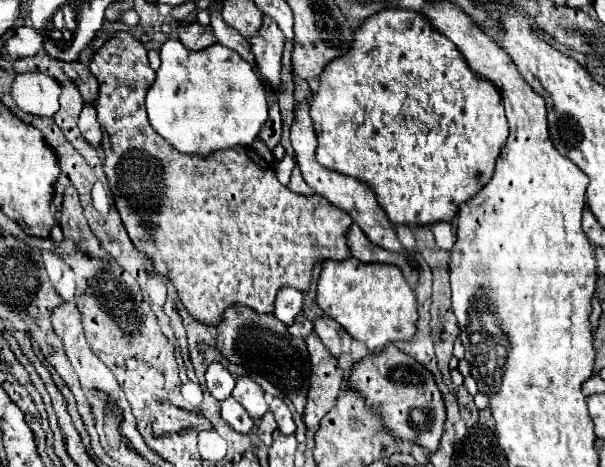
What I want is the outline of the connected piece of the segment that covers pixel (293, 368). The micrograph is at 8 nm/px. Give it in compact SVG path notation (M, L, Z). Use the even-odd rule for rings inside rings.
M229 307L223 315L223 323L217 327L217 347L229 363L239 363L265 377L293 401L299 415L305 413L311 375L307 345L303 339L289 335L287 327L275 315L255 315L249 307Z

